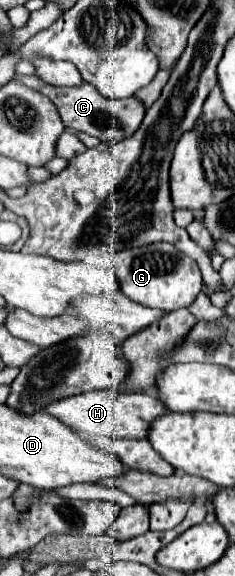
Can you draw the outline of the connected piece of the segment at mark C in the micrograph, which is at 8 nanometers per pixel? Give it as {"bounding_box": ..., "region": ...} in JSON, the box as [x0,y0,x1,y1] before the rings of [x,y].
{"bounding_box":[17,77,145,143],"region":[[[17,77],[17,79],[25,81],[25,85],[29,85],[31,89],[37,89],[39,93],[51,97],[51,101],[59,109],[59,115],[61,115],[65,127],[85,131],[93,137],[99,137],[101,141],[107,141],[107,143],[117,143],[125,137],[131,137],[139,129],[139,125],[145,117],[145,105],[137,97],[125,97],[125,99],[115,101],[115,99],[103,97],[89,83],[83,83],[79,87],[53,87],[53,85],[43,83],[39,77]]]}

